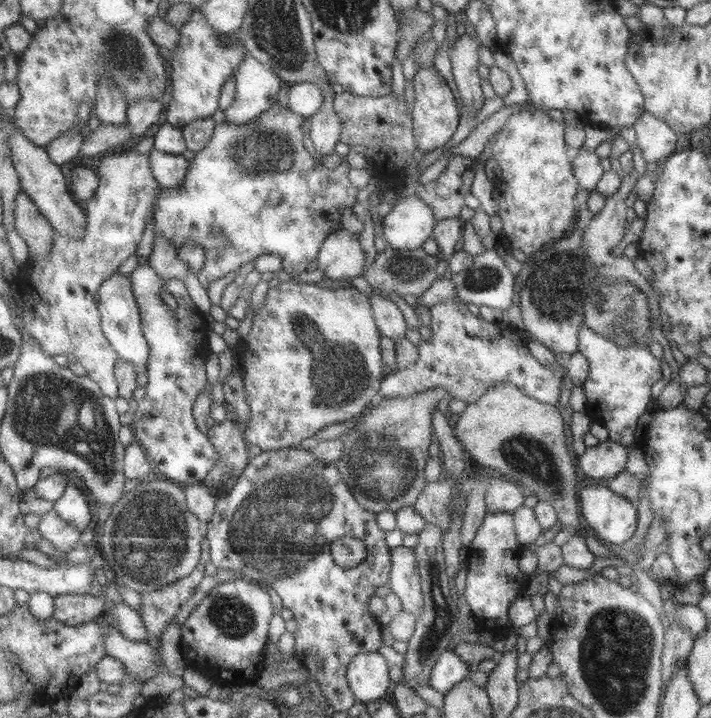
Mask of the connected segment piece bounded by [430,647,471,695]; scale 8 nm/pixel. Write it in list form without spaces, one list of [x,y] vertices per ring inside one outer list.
[[[455,647],[447,651],[438,662],[432,677],[432,686],[447,695],[458,684],[470,676],[471,665],[465,662],[456,652]]]

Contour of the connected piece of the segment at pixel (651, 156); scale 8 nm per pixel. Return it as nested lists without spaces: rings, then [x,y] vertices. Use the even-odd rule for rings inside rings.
[[[645,110],[633,125],[637,132],[637,146],[646,163],[659,163],[674,150],[677,132],[664,120]]]

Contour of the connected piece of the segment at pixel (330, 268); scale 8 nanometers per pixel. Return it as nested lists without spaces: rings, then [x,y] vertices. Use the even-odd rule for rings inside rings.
[[[342,228],[326,240],[319,262],[319,268],[326,272],[328,278],[353,279],[367,272],[368,252],[352,230]]]

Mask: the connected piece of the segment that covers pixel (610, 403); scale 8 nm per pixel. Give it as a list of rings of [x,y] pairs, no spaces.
[[[583,326],[578,335],[579,351],[589,362],[589,375],[583,382],[586,395],[585,414],[595,423],[609,429],[609,440],[625,447],[636,442],[638,418],[651,405],[652,385],[662,378],[660,359],[648,347],[623,347],[611,338],[598,335]]]

